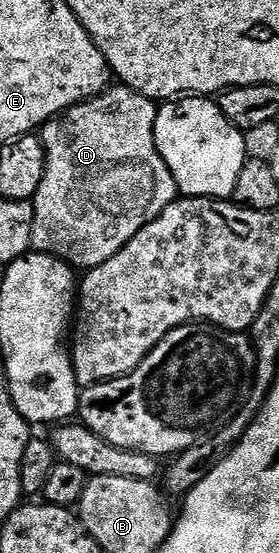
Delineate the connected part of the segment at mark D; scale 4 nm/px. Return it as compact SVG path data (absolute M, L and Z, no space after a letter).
M114 84L95 98L89 98L86 102L78 102L74 106L69 106L63 114L57 114L55 118L50 119L41 127L42 147L46 149L46 171L44 172L44 180L40 180L40 188L36 188L32 199L34 203L32 247L37 253L53 254L61 262L66 262L72 268L77 268L82 272L91 270L104 264L104 260L112 260L112 256L116 256L116 252L120 252L120 248L124 248L124 244L128 244L128 240L132 240L132 236L136 236L136 232L140 232L140 228L144 228L152 220L156 220L156 216L160 216L160 212L164 212L164 208L168 208L168 204L175 202L179 197L178 185L168 164L164 164L154 139L154 125L157 115L158 106L155 99L136 92L131 86Z

